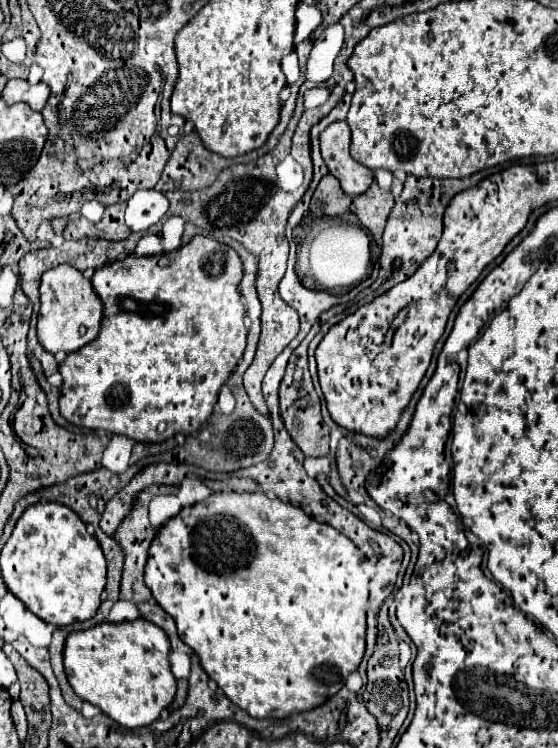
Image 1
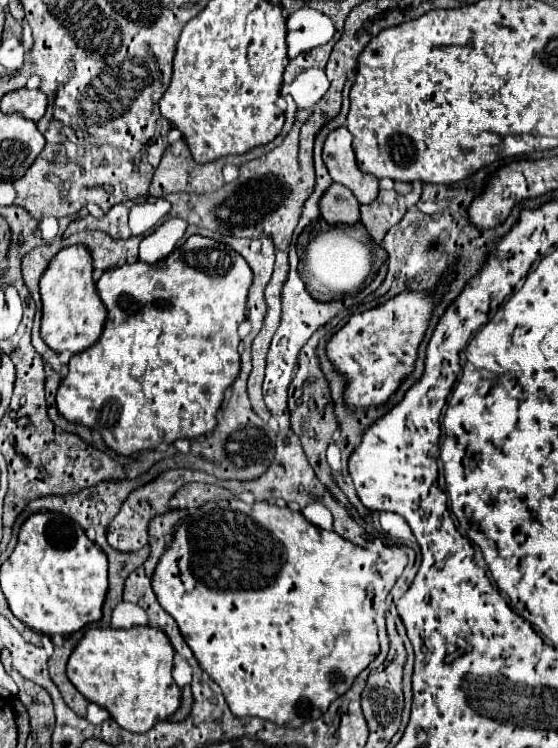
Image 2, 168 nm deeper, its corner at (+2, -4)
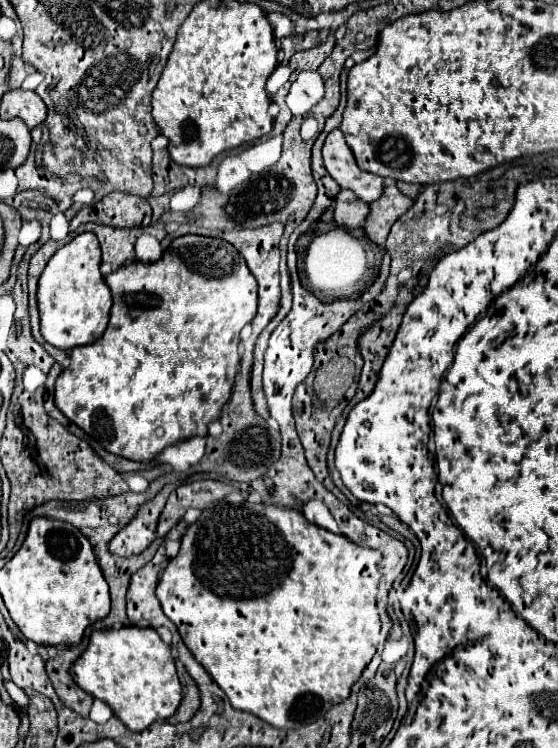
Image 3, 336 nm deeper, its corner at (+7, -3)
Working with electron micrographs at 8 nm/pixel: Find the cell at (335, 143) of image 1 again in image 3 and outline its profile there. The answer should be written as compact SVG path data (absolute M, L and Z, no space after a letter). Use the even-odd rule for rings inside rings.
M340 129L330 131L330 135L326 137L322 157L326 171L342 189L354 191L356 197L360 197L366 203L372 203L382 195L384 179L380 175L358 169L354 155L346 145L346 139Z

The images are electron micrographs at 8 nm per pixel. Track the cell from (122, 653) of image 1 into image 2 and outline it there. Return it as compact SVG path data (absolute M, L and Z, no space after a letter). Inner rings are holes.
M91 628L73 650L67 676L89 702L105 708L121 728L129 732L147 732L181 706L181 690L171 676L173 656L175 650L159 628Z

